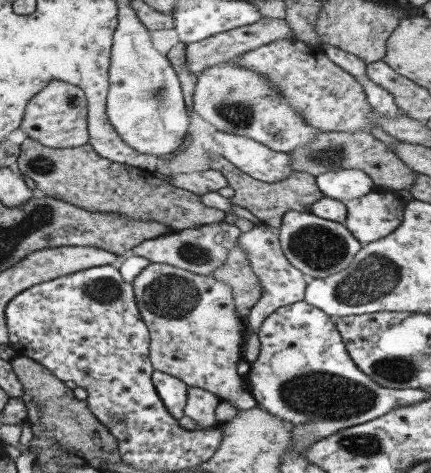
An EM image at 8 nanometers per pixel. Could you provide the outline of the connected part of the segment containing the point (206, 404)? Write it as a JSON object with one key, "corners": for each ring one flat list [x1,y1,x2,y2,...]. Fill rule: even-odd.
{"corners":[[187,386,187,400,183,407,183,416,191,418,197,426,197,430,207,430,216,427,213,418,213,410,221,401,212,392,207,392,202,388]]}

